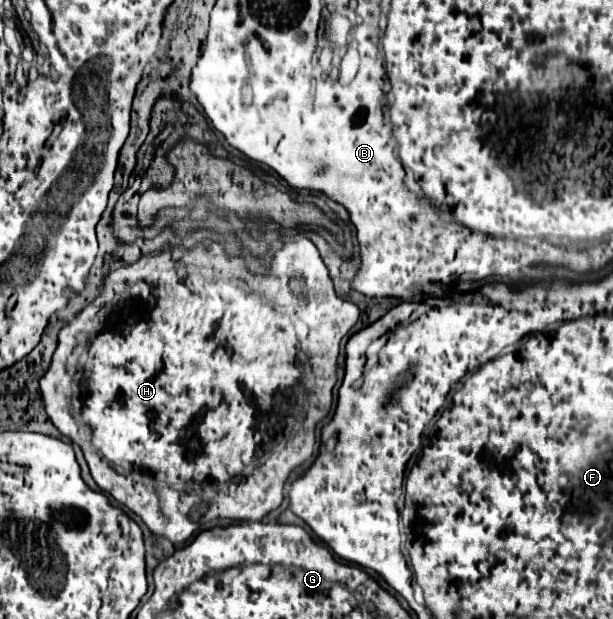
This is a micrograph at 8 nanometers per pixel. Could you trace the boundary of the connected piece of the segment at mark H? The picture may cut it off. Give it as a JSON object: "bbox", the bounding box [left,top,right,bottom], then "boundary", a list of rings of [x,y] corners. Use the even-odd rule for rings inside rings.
{"bbox":[39,239,357,543],"boundary":[[[309,239],[285,243],[281,255],[277,251],[267,275],[250,273],[241,258],[229,258],[223,253],[223,247],[219,243],[209,243],[209,247],[199,245],[193,251],[173,249],[171,253],[153,253],[149,257],[143,257],[135,265],[125,265],[117,271],[111,271],[105,277],[105,287],[99,291],[95,301],[89,303],[65,329],[61,329],[59,347],[53,354],[45,377],[39,380],[41,395],[45,399],[47,413],[53,425],[62,435],[71,437],[81,447],[95,483],[119,503],[127,505],[135,515],[139,515],[153,535],[167,537],[173,543],[185,543],[195,531],[203,529],[201,525],[213,519],[261,521],[269,511],[281,505],[283,485],[289,473],[313,454],[316,443],[315,425],[329,413],[332,404],[332,391],[337,381],[339,343],[357,323],[357,319],[357,305],[337,297],[329,271],[317,247]],[[165,485],[179,491],[177,499],[159,499],[155,487]]]}

